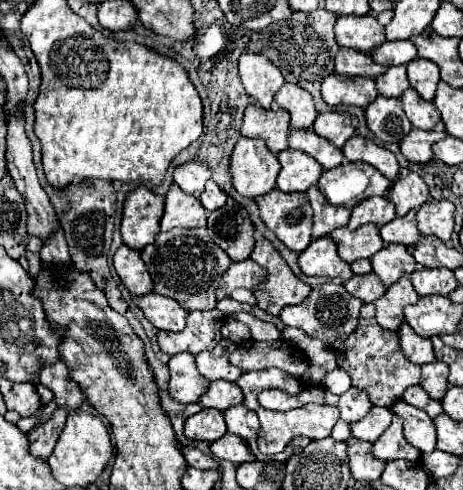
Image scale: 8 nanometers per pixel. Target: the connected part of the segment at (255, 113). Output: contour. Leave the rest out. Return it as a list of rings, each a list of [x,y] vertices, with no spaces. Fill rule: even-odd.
[[[249,104],[245,110],[241,134],[247,138],[261,138],[265,140],[267,148],[273,154],[279,154],[287,148],[287,134],[289,134],[289,112],[283,108],[261,108]]]

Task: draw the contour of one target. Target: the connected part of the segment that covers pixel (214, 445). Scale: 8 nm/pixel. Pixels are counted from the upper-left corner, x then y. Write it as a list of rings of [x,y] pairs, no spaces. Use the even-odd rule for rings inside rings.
[[[225,434],[219,440],[211,442],[211,454],[217,460],[229,460],[233,464],[243,464],[243,462],[255,460],[255,456],[249,450],[249,446],[245,444],[245,440],[241,440],[239,436],[233,436],[233,434]]]

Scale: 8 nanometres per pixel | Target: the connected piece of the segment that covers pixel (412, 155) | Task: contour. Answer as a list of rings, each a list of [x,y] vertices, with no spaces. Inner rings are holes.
[[[411,130],[403,140],[401,140],[401,154],[405,160],[415,162],[415,164],[425,164],[433,158],[431,146],[447,136],[445,130]]]

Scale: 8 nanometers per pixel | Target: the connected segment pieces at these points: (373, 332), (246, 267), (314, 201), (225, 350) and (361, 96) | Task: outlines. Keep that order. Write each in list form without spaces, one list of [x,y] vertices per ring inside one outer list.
[[[373,304],[361,306],[357,328],[349,334],[345,344],[337,350],[337,366],[351,376],[353,386],[367,392],[371,404],[375,406],[391,406],[395,398],[399,398],[409,386],[415,386],[421,380],[421,366],[409,362],[403,356],[397,332],[383,330],[375,322]]]
[[[253,260],[231,264],[223,276],[223,284],[217,290],[217,300],[227,298],[235,288],[253,290],[261,280],[265,280],[265,276],[267,276],[265,268],[261,268],[259,264],[253,264]]]
[[[317,186],[307,190],[309,204],[313,208],[313,238],[321,238],[331,234],[335,228],[347,226],[351,210],[345,206],[333,206],[325,200]]]
[[[221,340],[217,344],[217,348],[209,350],[209,352],[201,352],[195,360],[197,360],[197,370],[201,376],[205,376],[207,380],[231,380],[235,382],[241,376],[241,370],[237,370],[231,362],[229,362],[229,354],[233,352],[233,348],[237,348],[235,342],[231,340]]]
[[[331,74],[323,80],[321,94],[327,104],[365,108],[377,98],[377,88],[371,78],[337,78],[337,74]]]

